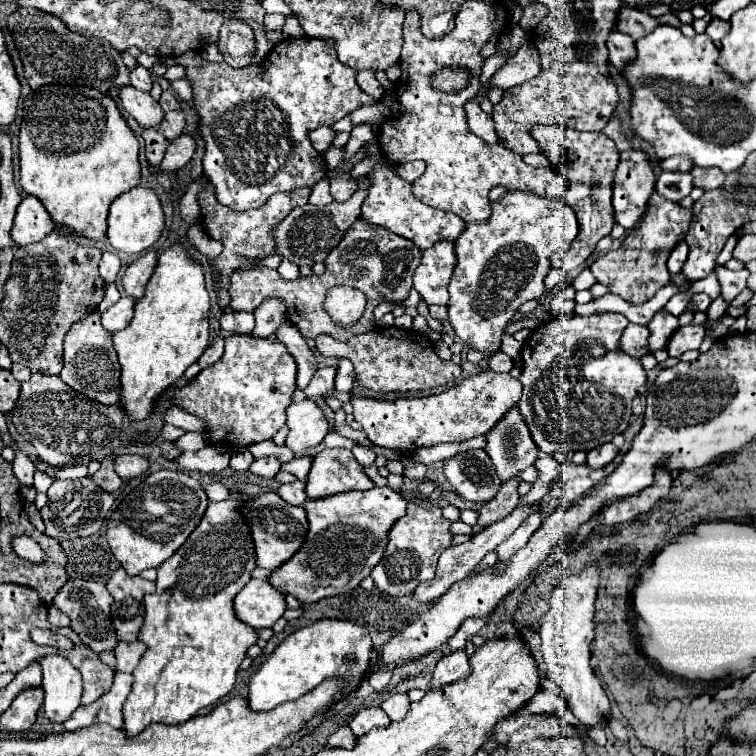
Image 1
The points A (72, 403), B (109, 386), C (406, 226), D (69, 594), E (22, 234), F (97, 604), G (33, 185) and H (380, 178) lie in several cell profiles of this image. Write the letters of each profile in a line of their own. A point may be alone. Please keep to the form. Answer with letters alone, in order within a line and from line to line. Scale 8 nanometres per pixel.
A
B
C H
D F
E
G

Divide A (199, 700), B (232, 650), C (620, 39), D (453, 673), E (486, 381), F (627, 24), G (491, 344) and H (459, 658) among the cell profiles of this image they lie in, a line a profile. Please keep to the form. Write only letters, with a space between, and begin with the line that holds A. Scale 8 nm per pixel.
A B
C
D H
E
F
G

